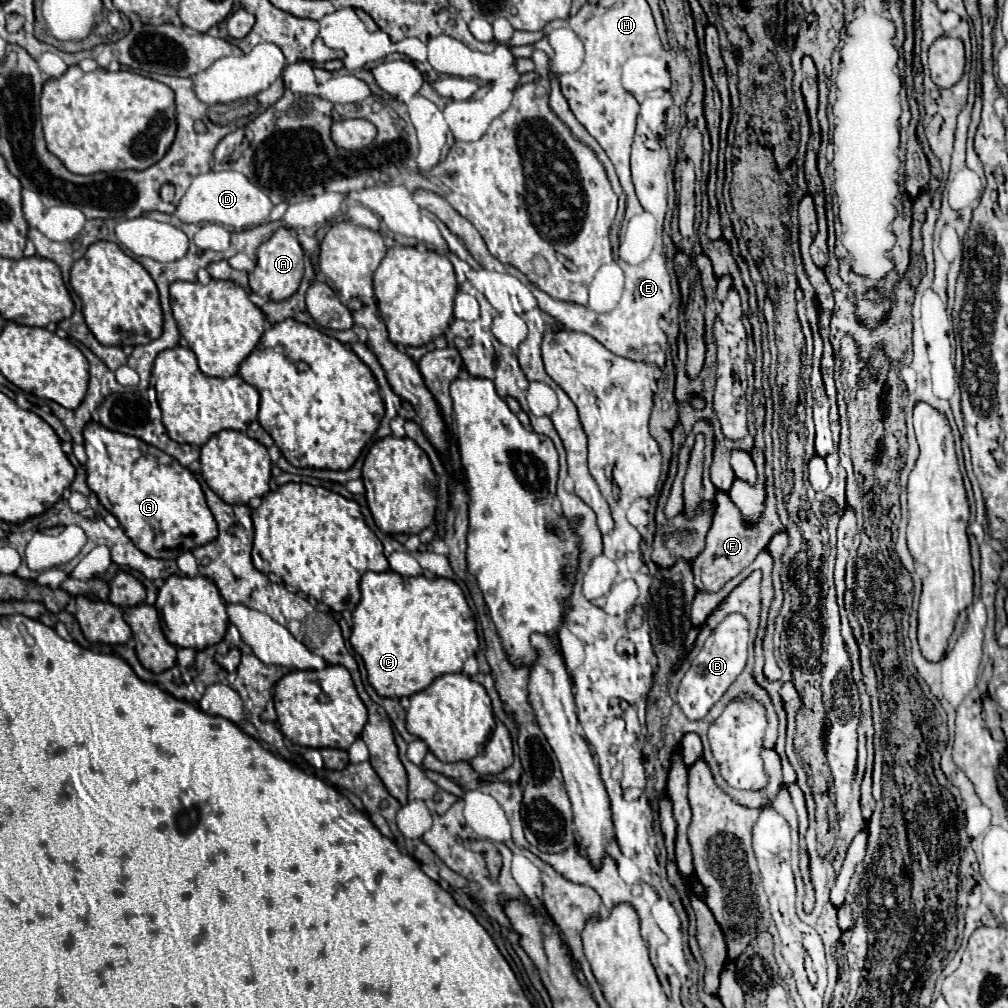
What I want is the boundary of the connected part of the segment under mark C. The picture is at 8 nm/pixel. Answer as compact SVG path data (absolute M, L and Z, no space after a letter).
M392 570L386 572L368 572L360 582L362 600L354 610L354 626L350 644L356 654L362 656L368 682L376 690L378 696L386 698L402 698L412 696L428 688L438 676L448 672L462 672L462 664L466 658L474 656L479 647L474 614L466 602L464 592L454 580L448 578L406 578Z

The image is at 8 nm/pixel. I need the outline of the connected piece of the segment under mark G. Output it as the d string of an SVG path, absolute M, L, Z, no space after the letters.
M90 422L84 428L84 448L88 454L86 474L90 490L96 492L100 504L118 518L120 528L126 532L126 536L130 536L130 540L134 540L134 544L138 544L138 550L146 552L146 556L176 560L182 552L208 544L210 540L214 540L214 536L218 536L218 524L214 524L214 516L206 504L200 482L172 456L150 444L144 444L134 436L106 430L96 422Z

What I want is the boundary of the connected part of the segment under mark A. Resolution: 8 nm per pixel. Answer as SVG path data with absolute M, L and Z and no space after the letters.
M280 228L274 232L270 240L266 240L258 248L258 262L250 274L250 288L258 296L266 296L274 302L280 302L290 298L298 290L302 276L304 276L304 250L292 230Z

